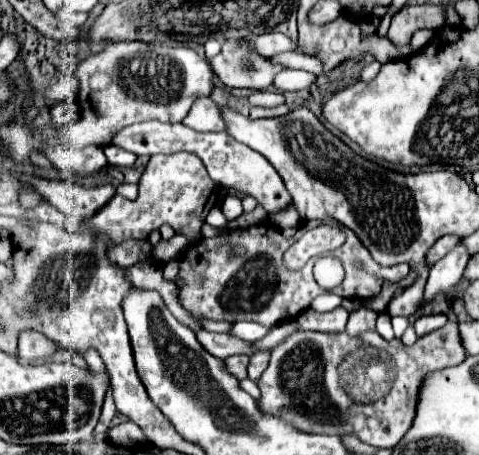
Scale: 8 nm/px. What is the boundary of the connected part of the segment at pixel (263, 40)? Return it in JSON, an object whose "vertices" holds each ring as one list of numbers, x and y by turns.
{"vertices":[[263,33,257,37,247,39,251,41,249,45,263,57,271,57,275,53,283,53,283,51,295,51,297,43,293,43,289,37,285,37,283,33]]}

